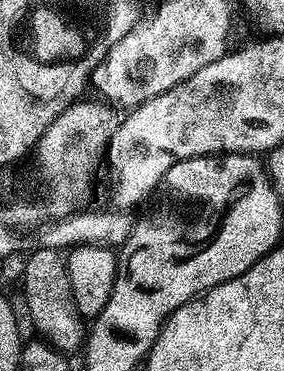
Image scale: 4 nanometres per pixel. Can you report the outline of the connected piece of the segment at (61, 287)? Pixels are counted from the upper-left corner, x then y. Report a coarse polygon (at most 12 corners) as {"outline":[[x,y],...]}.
{"outline":[[37,247],[23,267],[36,332],[70,353],[85,339],[59,251]]}

